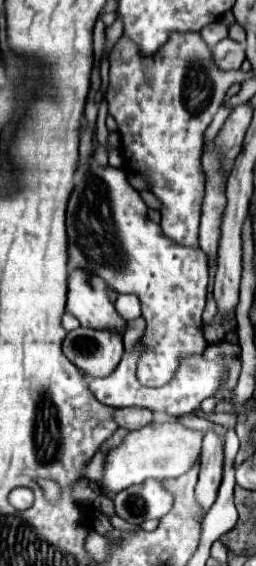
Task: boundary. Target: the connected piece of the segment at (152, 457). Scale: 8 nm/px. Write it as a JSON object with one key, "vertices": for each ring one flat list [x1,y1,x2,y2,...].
{"vertices":[[149,423,139,431,125,435,123,443,105,453,103,477,99,489,107,493,119,493,131,485,143,483,145,479,169,479,179,477,191,469,197,455,201,453,203,431,193,431,181,423]]}

